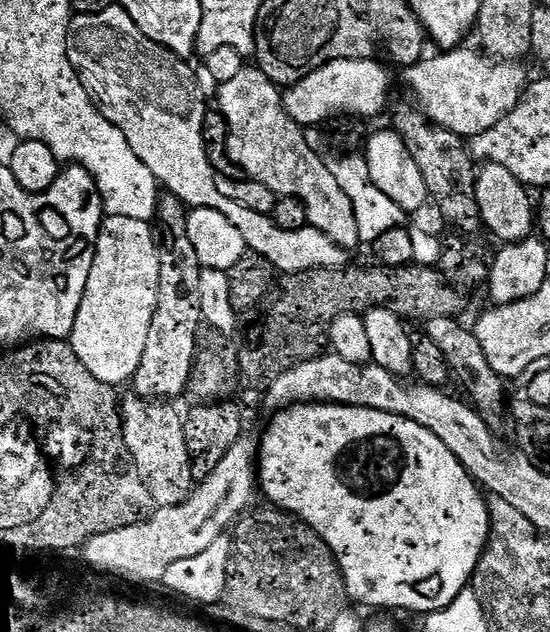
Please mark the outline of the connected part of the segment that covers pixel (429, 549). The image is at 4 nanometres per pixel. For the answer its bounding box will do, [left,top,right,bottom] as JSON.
[258,402,492,612]

